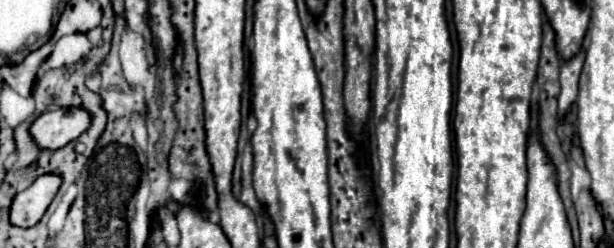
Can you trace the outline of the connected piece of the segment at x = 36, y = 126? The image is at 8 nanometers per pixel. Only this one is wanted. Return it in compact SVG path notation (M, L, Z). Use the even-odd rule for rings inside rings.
M56 109L42 113L30 127L30 135L40 149L62 149L88 129L84 109Z

